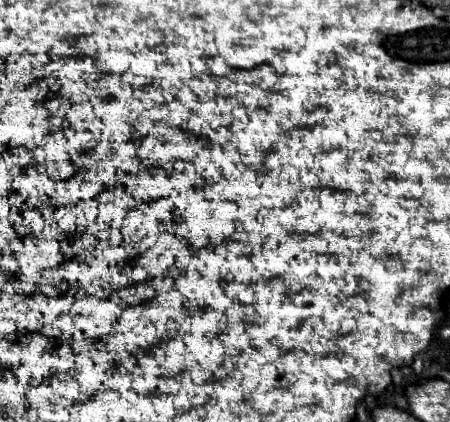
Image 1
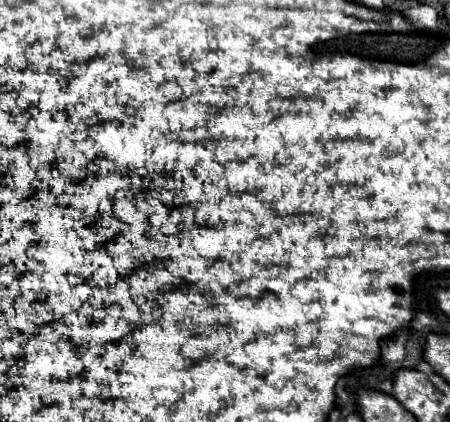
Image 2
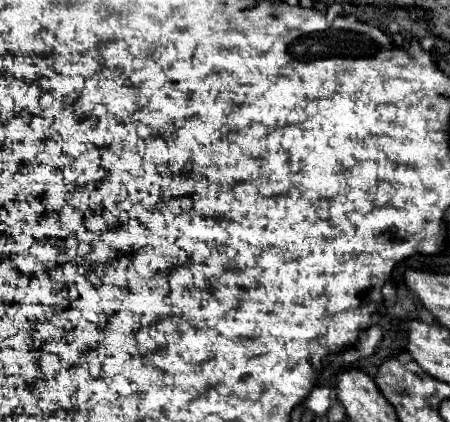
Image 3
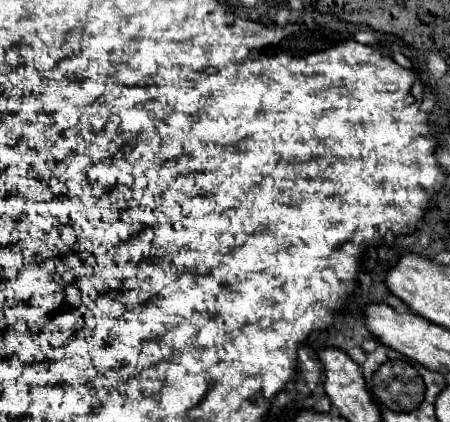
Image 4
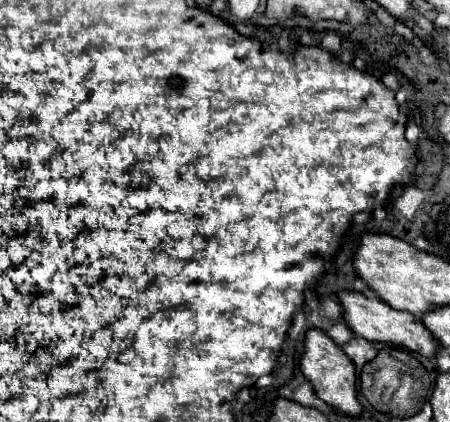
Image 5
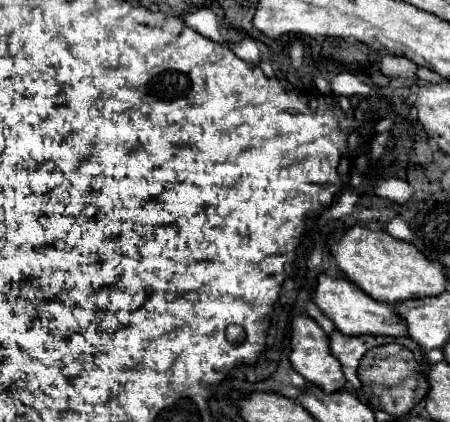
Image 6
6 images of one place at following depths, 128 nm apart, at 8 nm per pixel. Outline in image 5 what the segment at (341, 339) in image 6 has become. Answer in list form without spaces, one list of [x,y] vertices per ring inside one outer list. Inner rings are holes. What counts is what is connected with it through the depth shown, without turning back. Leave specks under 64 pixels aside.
[[[354,338],[342,350],[354,362],[356,377],[359,379],[366,362],[372,360],[372,356],[376,356],[376,352],[380,350],[380,342],[368,342],[364,338]]]

